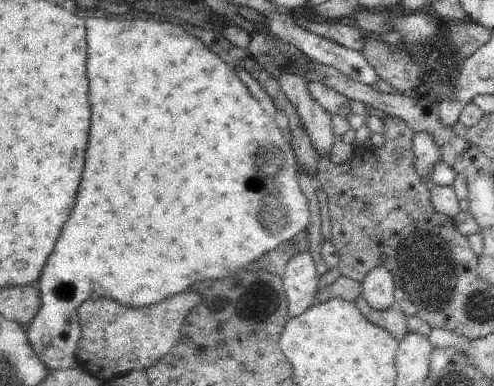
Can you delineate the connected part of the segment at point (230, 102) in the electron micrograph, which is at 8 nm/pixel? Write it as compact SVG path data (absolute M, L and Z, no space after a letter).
M87 19L87 77L89 77L89 99L91 99L91 135L85 159L85 171L77 193L77 205L69 221L65 223L61 237L55 244L42 269L36 285L41 294L41 307L25 330L32 350L50 370L75 369L80 366L77 359L78 341L82 327L78 316L80 305L88 299L115 299L132 308L144 308L177 293L187 291L191 285L203 279L223 279L233 275L237 269L256 262L262 255L273 251L280 243L293 239L301 232L308 233L312 224L309 202L298 180L298 159L274 118L267 115L260 103L247 91L243 81L225 65L215 53L211 53L199 39L191 37L183 27L171 23L153 21L111 21L111 19Z

